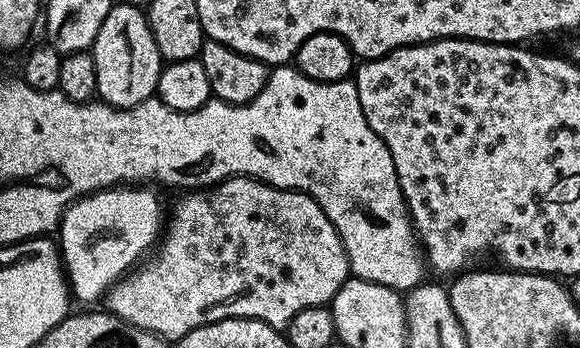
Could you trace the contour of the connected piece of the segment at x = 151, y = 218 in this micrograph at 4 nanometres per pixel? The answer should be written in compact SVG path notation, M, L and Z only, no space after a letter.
M120 184L109 190L86 194L72 202L63 213L57 231L57 245L63 260L65 278L76 303L95 302L98 298L100 301L124 274L140 265L148 251L158 243L165 222L165 206L163 210L158 196L151 190L154 189L143 184Z

